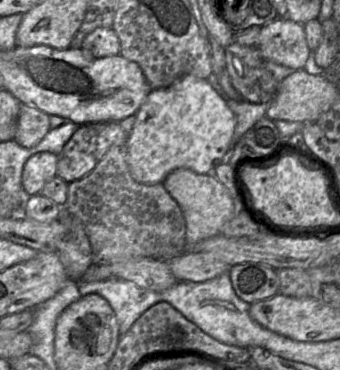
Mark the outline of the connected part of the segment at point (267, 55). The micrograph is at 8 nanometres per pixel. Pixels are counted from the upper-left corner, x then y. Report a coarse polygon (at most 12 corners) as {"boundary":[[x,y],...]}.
{"boundary":[[279,18],[261,26],[265,60],[302,70],[313,53],[304,25]]}

